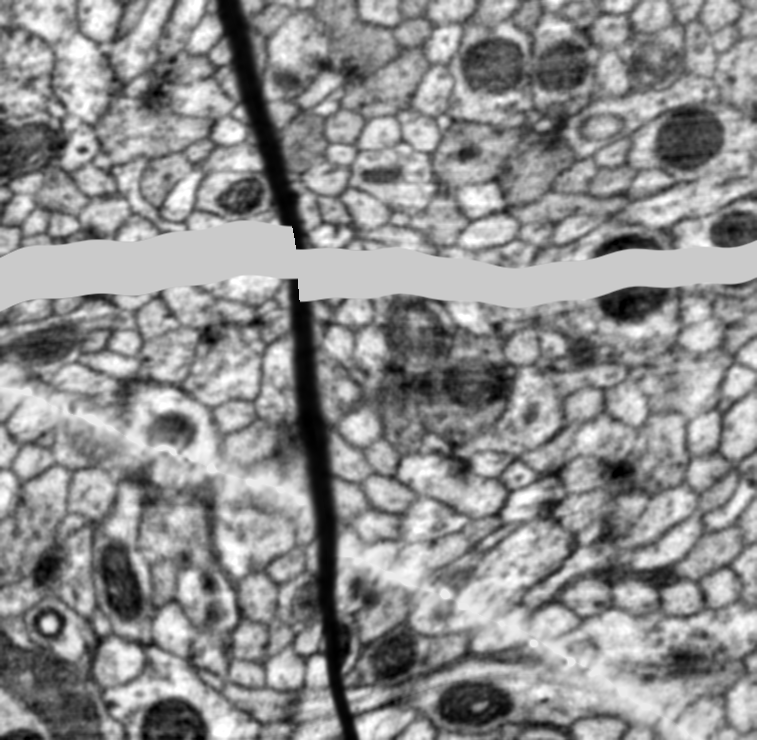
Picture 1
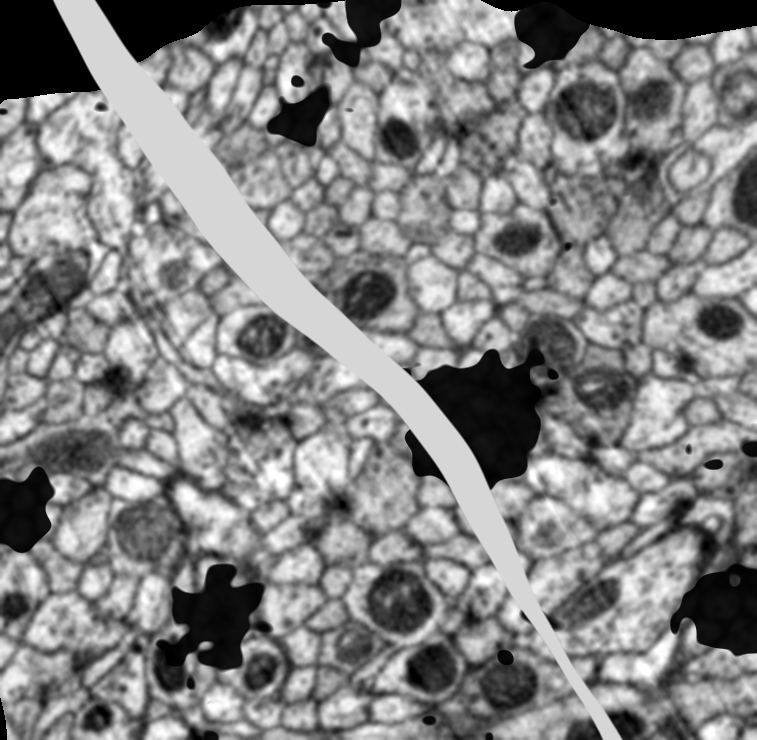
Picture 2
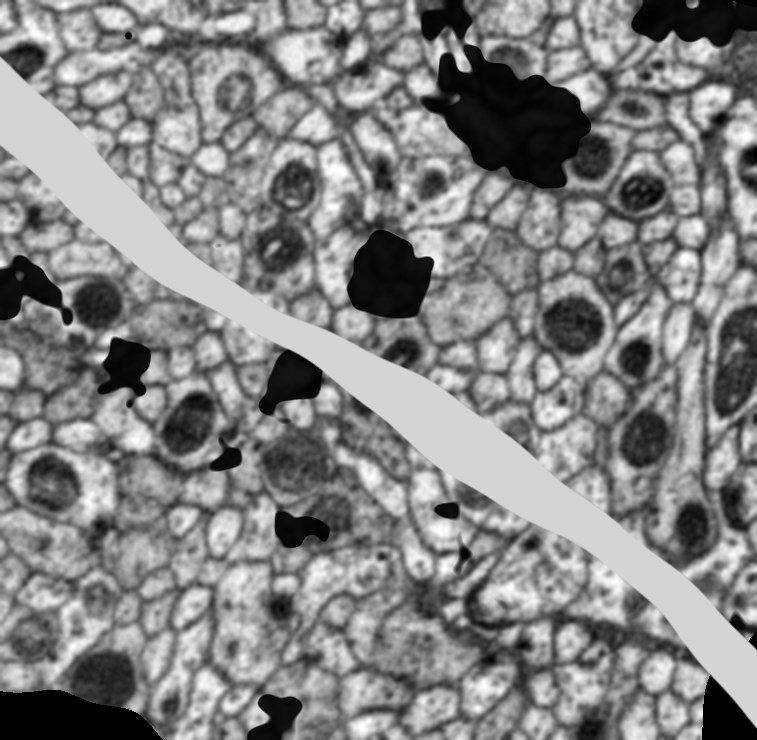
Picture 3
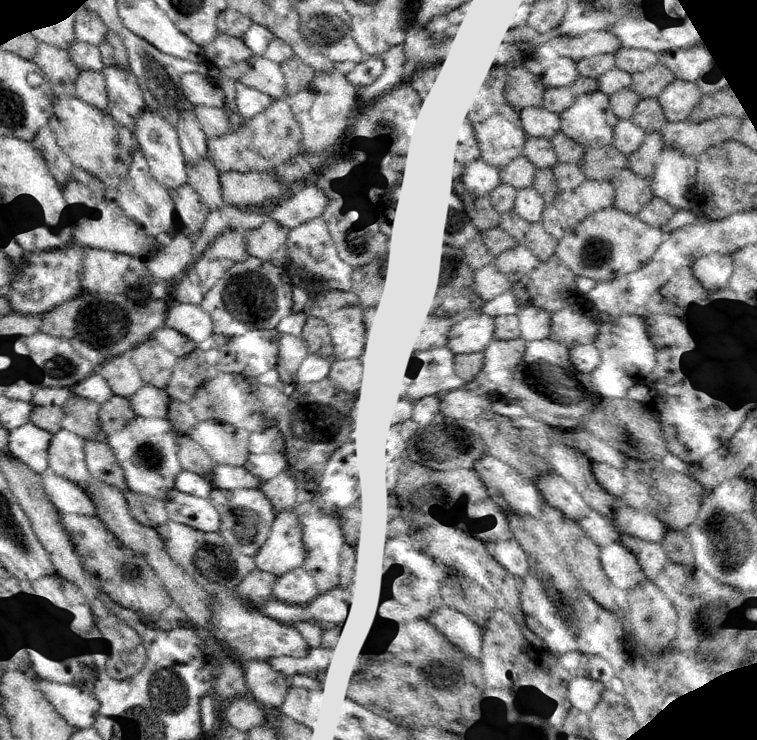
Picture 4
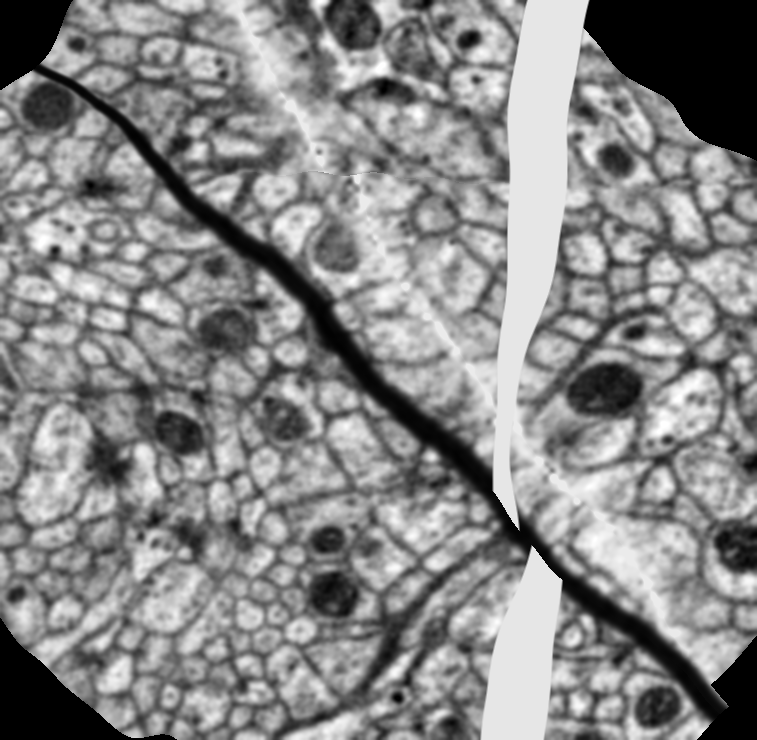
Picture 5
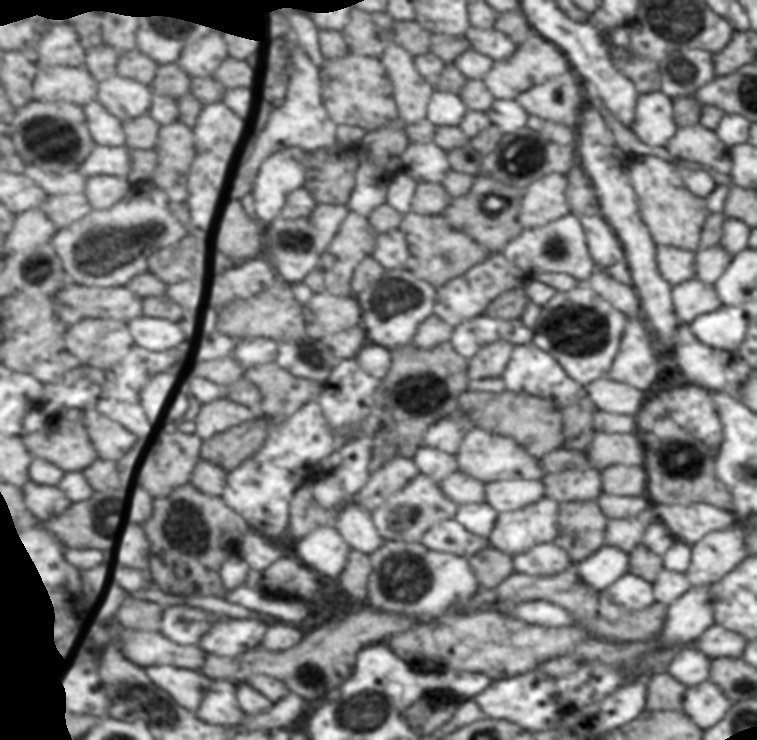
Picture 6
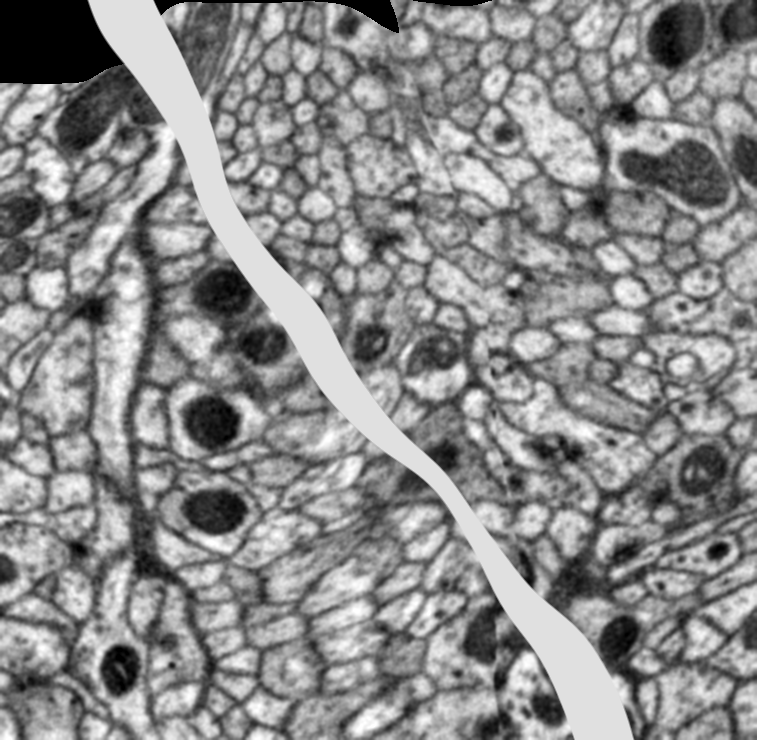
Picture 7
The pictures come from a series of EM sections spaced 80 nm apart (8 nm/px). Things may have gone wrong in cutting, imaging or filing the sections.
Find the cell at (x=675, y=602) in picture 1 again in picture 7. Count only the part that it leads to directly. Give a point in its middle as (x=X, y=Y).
(x=703, y=641)

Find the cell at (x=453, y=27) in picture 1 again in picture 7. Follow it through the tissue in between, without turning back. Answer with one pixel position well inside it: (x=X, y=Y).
(x=495, y=81)

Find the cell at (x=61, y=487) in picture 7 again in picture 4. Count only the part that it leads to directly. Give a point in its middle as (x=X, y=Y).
(x=191, y=211)

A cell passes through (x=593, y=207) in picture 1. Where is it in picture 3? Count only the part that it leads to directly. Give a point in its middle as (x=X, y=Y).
(x=192, y=551)

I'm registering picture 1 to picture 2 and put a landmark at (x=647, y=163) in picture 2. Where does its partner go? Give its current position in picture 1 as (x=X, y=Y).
(x=553, y=117)

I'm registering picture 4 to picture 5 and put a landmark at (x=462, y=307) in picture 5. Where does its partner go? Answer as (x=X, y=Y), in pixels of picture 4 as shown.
(x=148, y=426)

